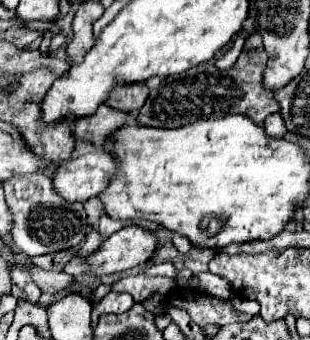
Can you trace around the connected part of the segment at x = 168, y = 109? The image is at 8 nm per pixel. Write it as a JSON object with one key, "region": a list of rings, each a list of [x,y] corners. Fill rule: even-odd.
{"region":[[[255,31],[245,39],[245,47],[229,71],[219,71],[213,63],[191,67],[181,75],[171,75],[161,81],[159,87],[151,89],[149,99],[141,107],[137,121],[145,127],[181,127],[197,119],[219,119],[233,113],[245,113],[255,119],[255,123],[265,121],[267,115],[279,109],[273,91],[263,87],[263,71],[267,65],[267,55],[261,35]]]}

